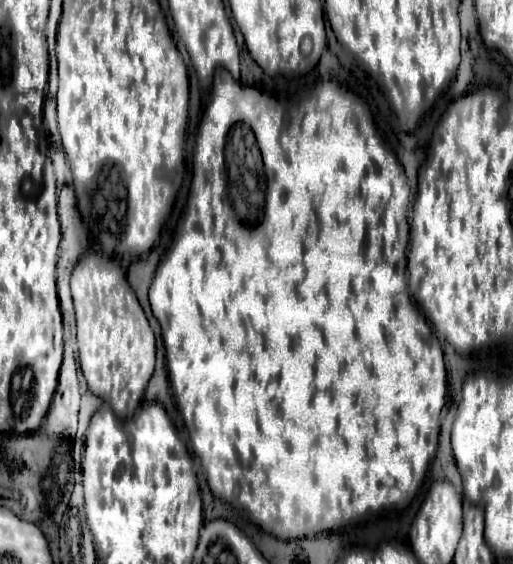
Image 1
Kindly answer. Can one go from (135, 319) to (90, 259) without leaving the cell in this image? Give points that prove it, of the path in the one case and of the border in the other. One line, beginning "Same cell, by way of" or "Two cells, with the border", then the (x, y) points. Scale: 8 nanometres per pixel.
Same cell, by way of (128, 293)

